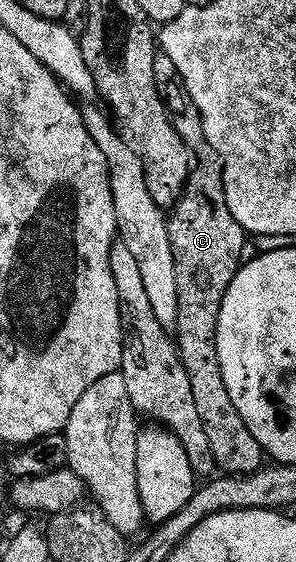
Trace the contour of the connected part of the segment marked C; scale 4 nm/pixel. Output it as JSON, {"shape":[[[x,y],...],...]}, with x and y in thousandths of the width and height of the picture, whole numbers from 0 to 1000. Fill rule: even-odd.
{"shape":[[[534,93],[524,105],[524,148],[551,183],[584,210],[591,233],[652,274],[655,295],[611,354],[568,381],[578,454],[591,454],[591,505],[605,511],[605,560],[591,580],[591,616],[645,674],[645,703],[659,703],[659,726],[699,767],[699,788],[713,788],[713,810],[733,835],[780,849],[834,849],[889,827],[875,788],[821,753],[821,738],[794,731],[780,703],[767,703],[767,681],[753,681],[753,653],[733,623],[740,553],[767,525],[767,511],[814,480],[828,450],[828,406],[780,383],[767,368],[767,347],[753,333],[753,297],[726,262],[699,254],[699,233],[686,233],[686,212],[625,158],[625,142],[605,133],[605,119],[578,112],[561,94]]]}

